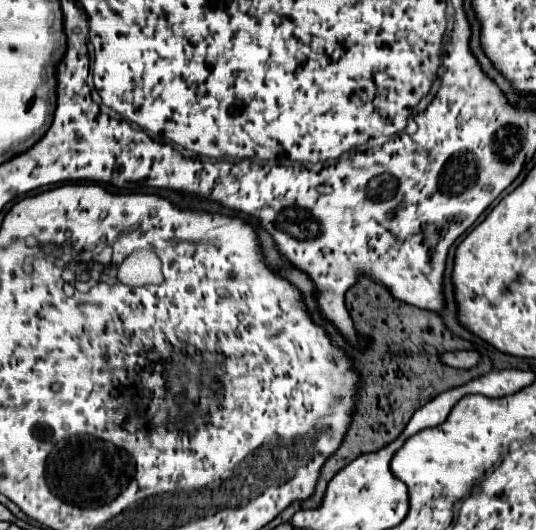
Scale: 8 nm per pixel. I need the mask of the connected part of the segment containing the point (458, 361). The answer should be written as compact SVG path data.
M450 351L450 353L442 353L440 361L448 367L470 369L480 361L480 355L476 351Z

